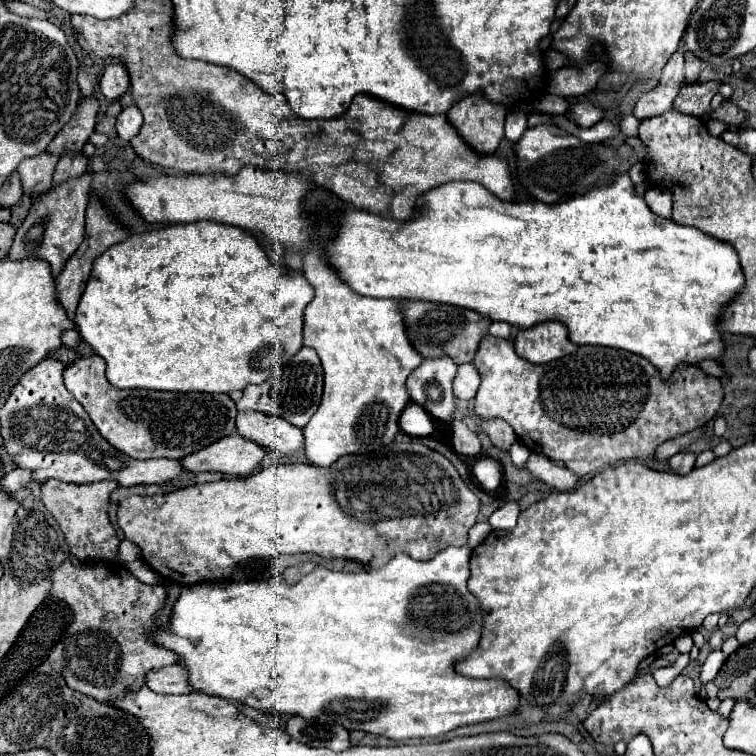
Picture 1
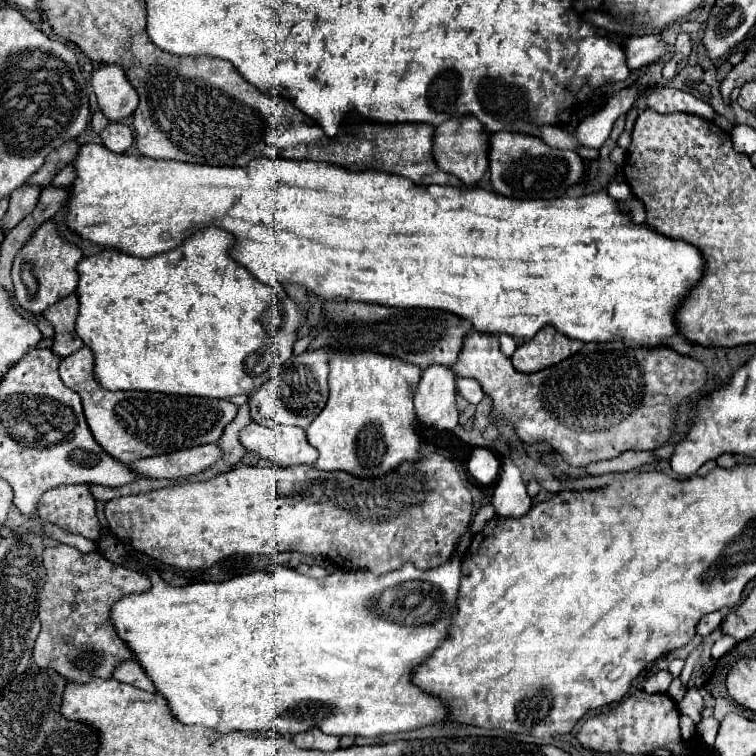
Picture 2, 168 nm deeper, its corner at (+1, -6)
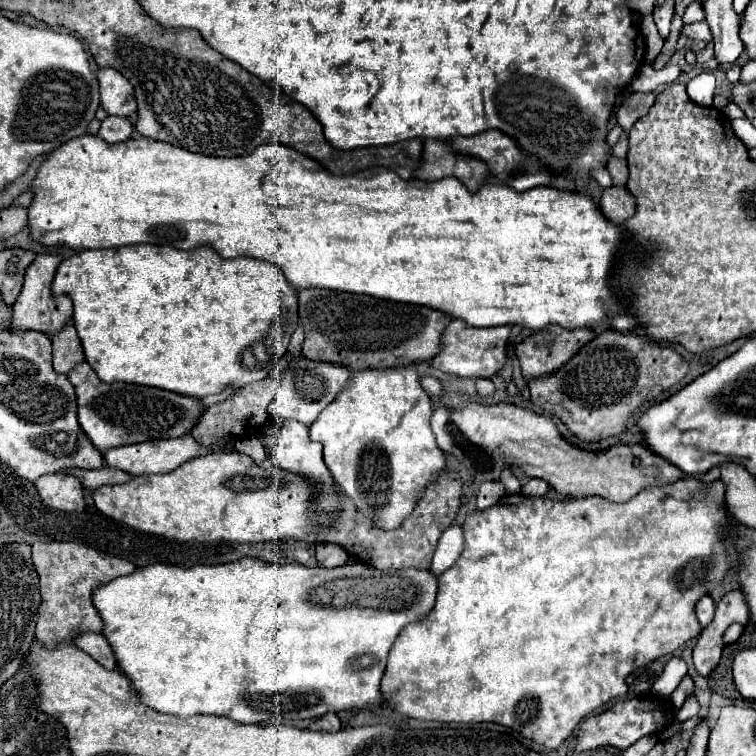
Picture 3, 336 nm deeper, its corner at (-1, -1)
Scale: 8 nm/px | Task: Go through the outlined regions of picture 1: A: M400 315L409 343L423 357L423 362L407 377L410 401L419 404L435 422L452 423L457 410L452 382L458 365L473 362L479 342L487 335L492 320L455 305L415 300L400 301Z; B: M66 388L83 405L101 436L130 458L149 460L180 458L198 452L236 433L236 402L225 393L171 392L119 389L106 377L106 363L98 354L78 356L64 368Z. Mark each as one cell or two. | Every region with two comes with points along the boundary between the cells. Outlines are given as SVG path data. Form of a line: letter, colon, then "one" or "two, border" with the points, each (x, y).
A: two, border (423, 359), (446, 355), (458, 364)
B: one

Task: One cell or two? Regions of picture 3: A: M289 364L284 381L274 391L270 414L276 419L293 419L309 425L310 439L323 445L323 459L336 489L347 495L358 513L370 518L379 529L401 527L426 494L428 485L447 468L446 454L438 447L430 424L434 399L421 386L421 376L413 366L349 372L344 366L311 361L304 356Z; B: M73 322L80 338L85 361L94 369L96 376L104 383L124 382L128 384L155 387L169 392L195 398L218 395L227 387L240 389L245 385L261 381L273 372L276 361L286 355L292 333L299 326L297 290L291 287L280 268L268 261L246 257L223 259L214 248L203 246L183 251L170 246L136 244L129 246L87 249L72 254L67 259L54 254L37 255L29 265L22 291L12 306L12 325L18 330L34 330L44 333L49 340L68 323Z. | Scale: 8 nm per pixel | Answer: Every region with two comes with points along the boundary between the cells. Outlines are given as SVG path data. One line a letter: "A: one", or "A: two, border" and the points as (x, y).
A: two, border (352, 372), (348, 382), (339, 391), (335, 399), (309, 426)
B: two, border (63, 259), (57, 265), (50, 289), (55, 297), (66, 295), (71, 298), (72, 321)

